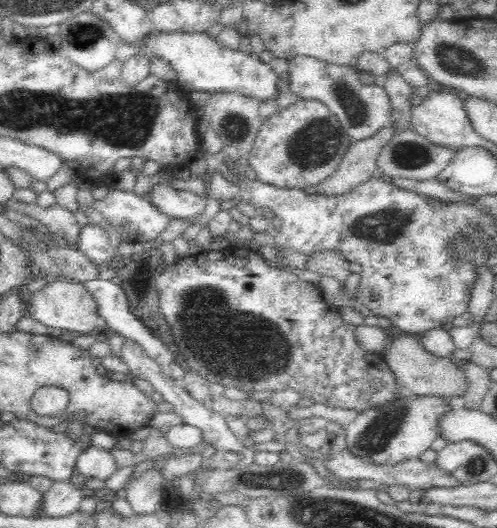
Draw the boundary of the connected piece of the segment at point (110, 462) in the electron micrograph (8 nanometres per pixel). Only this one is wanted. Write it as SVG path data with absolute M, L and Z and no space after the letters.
M92 445L79 456L77 476L84 478L99 478L107 480L118 470L116 457L101 447Z

